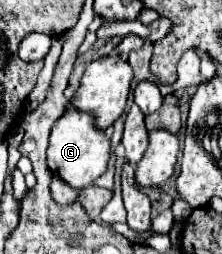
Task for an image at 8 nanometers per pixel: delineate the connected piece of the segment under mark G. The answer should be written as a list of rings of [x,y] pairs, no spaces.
[[[74,106],[66,110],[66,114],[54,124],[50,134],[50,146],[48,146],[48,168],[54,176],[70,184],[74,190],[82,190],[94,180],[98,180],[108,166],[110,160],[110,136],[108,132],[96,130],[92,126],[90,114],[78,114]]]

